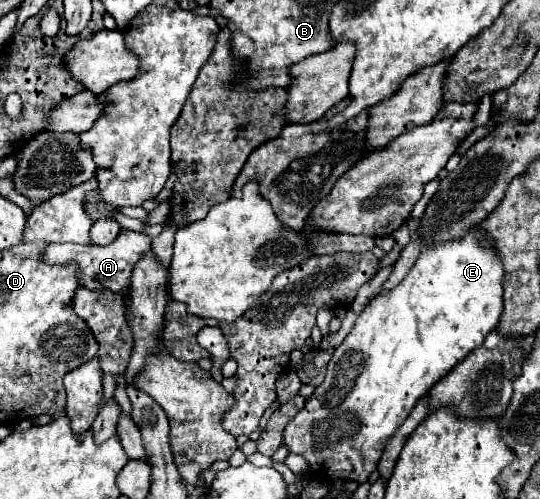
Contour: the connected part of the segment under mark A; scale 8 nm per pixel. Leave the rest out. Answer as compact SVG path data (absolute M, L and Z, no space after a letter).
M123 230L119 234L119 238L115 238L115 242L111 242L107 246L95 246L95 244L91 244L91 246L83 246L83 244L47 246L43 260L47 260L49 264L63 264L63 262L73 260L79 264L79 270L81 270L81 286L85 286L89 290L113 290L113 292L125 292L127 294L131 270L143 258L143 254L149 248L151 248L151 242L149 242L147 234Z

